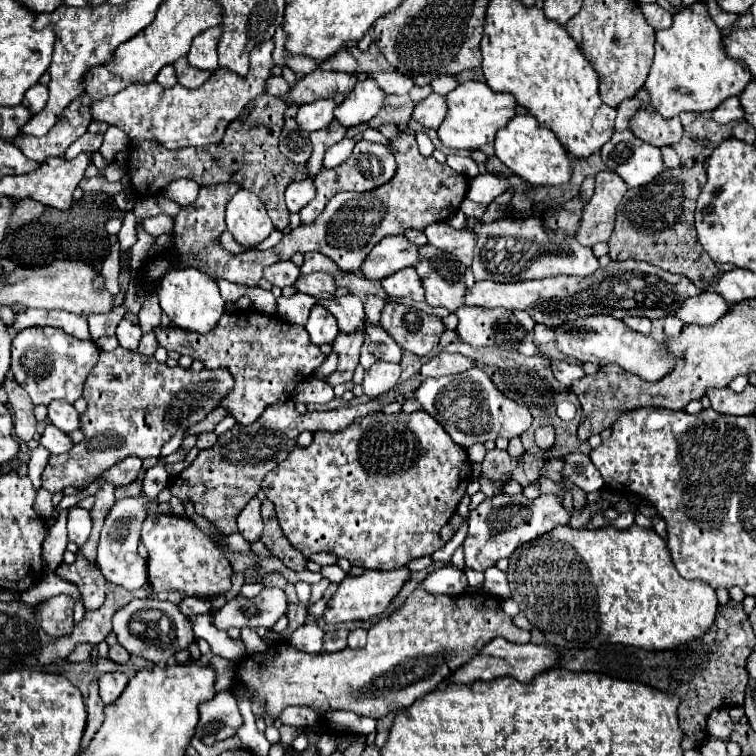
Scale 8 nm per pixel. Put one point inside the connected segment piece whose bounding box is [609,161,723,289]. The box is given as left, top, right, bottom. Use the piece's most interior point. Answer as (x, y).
(654, 223)

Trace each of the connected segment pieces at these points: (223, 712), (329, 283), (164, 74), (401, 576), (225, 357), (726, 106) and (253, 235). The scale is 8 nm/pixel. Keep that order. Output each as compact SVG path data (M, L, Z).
M221 691L211 701L199 705L199 725L195 737L211 747L221 739L233 737L241 723L243 717L237 709L233 691Z
M311 273L311 275L299 277L299 281L295 283L295 289L315 299L331 299L337 291L337 285L335 285L335 279L327 273Z
M165 65L165 69L161 69L161 73L155 77L155 81L163 87L173 87L177 83L177 77L175 77L175 69L173 65Z
M401 567L401 569L393 569L393 571L365 571L363 575L359 577L353 577L353 575L347 575L341 583L339 583L339 589L337 593L331 597L331 601L327 603L327 609L323 611L321 619L329 625L335 625L335 623L345 623L345 621L365 621L373 615L379 615L383 613L391 599L399 593L401 585L409 579L409 569Z
M227 313L211 331L193 331L191 339L189 331L175 325L155 327L153 333L161 347L199 359L207 369L227 367L233 373L235 387L229 391L229 397L225 397L221 405L227 407L241 425L251 425L265 411L265 407L289 401L297 383L313 375L313 371L325 361L321 349L309 341L303 325L293 325L263 313Z
M729 97L717 109L711 111L711 119L717 123L729 123L729 121L735 121L741 117L743 117L743 109L739 103L739 97Z
M241 189L227 203L227 231L241 245L257 245L273 231L265 205L253 193Z

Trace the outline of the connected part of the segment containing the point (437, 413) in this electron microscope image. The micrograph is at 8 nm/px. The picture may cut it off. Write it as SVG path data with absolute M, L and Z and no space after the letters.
M469 369L459 375L447 375L447 377L429 377L421 383L421 387L413 393L415 399L421 403L421 407L443 425L443 429L449 433L449 437L461 445L471 447L473 443L485 443L489 439L505 437L513 439L529 429L531 425L531 413L527 407L515 403L507 395L503 395L491 377L483 373L481 369Z

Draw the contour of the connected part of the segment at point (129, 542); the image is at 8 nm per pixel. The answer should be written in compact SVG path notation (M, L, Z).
M157 463L155 467L151 467L145 473L143 479L143 489L139 497L125 497L115 501L115 505L109 509L107 517L105 517L105 525L101 529L101 539L99 539L99 549L97 549L97 567L101 569L103 577L123 589L141 589L143 583L147 581L147 561L137 553L137 545L139 545L139 537L141 537L141 525L147 517L147 505L153 503L159 495L159 491L163 491L167 487L169 475L165 471L163 463Z

